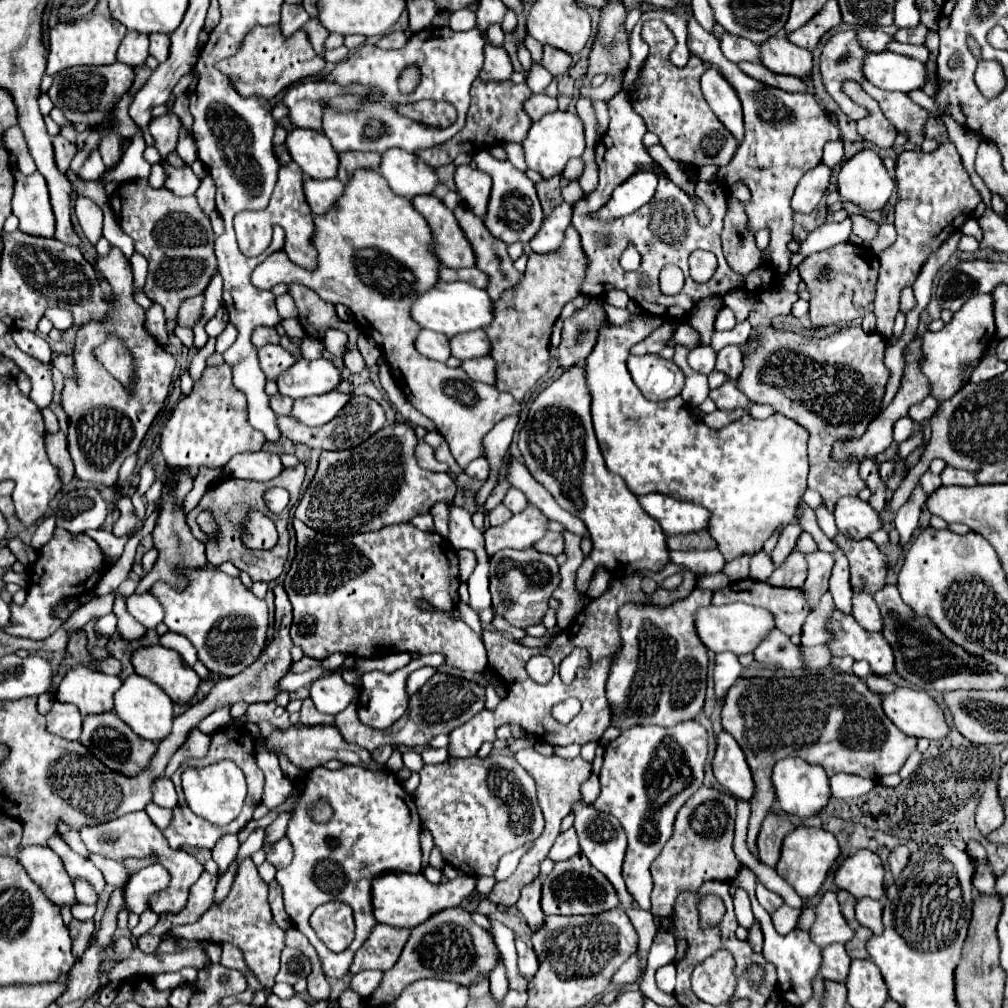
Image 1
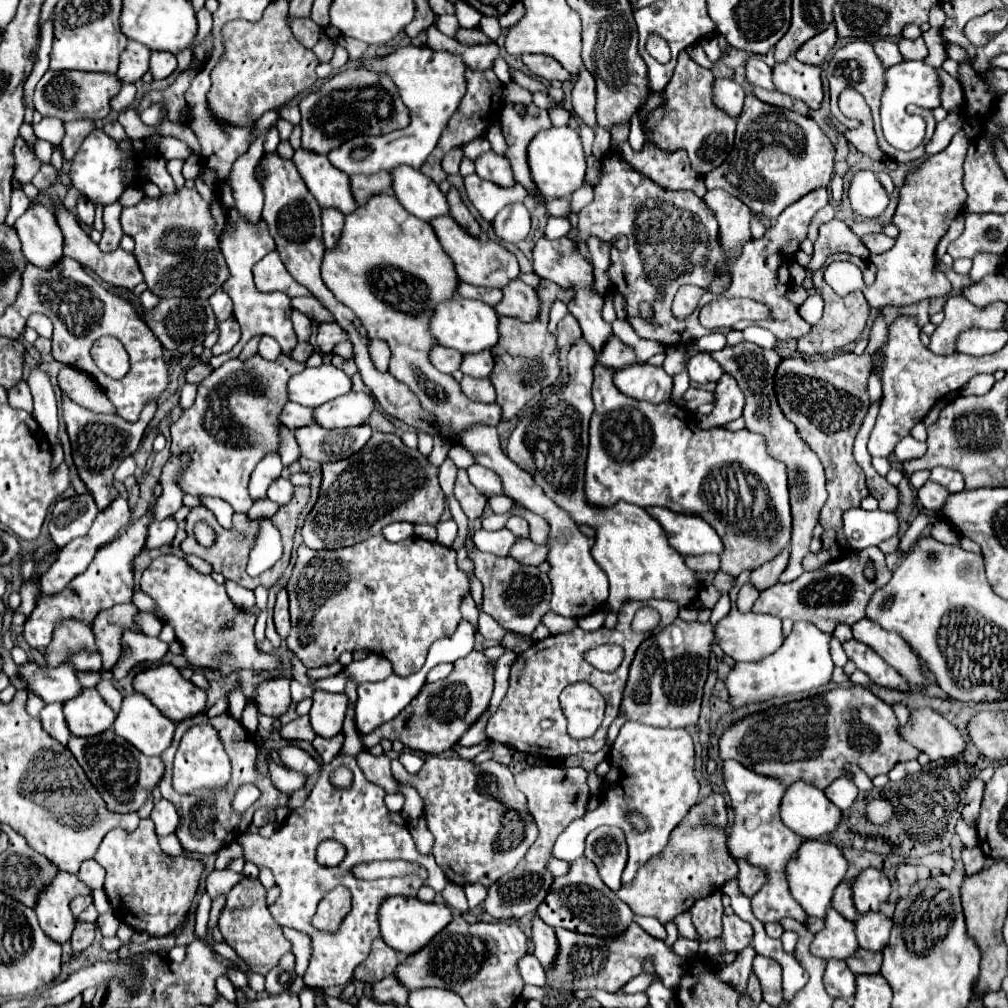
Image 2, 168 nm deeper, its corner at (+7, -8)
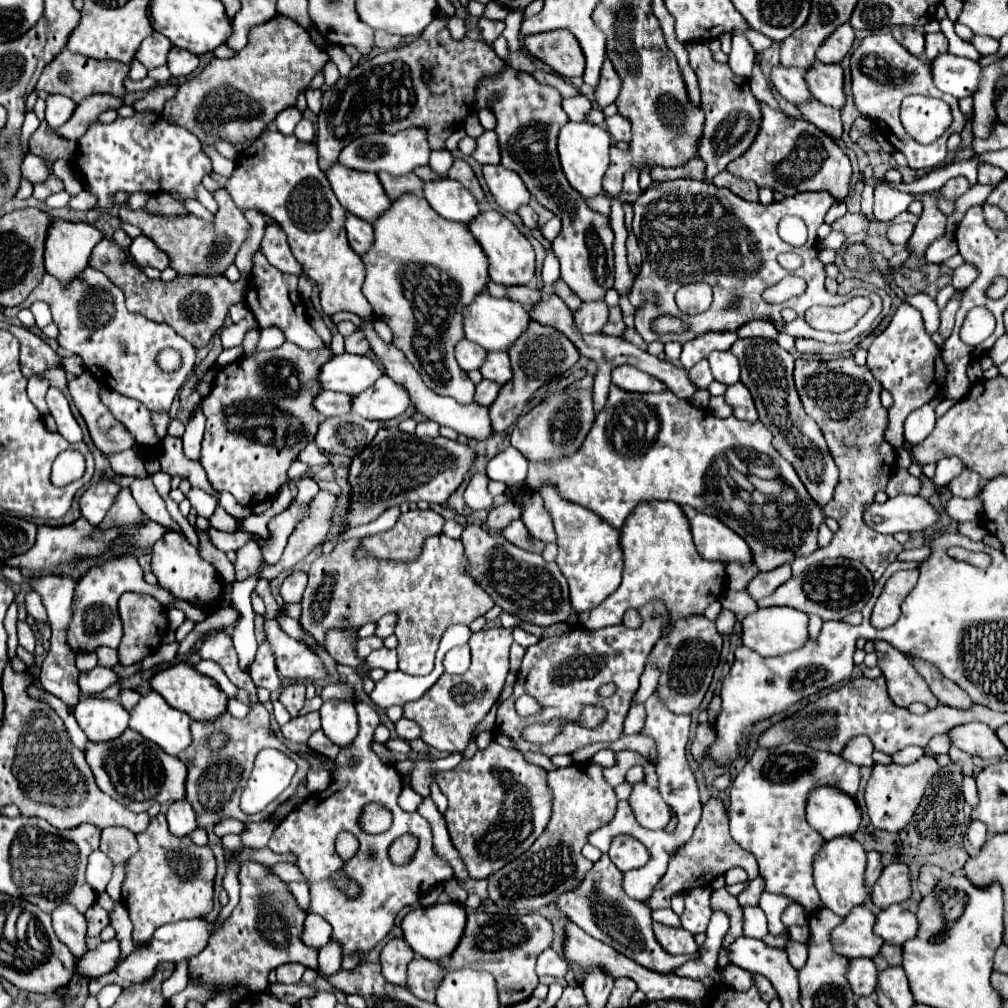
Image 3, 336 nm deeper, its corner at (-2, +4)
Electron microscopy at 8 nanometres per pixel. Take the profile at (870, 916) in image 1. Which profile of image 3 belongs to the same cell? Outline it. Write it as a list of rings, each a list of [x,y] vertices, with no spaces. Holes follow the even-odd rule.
[[[894,904],[876,916],[874,934],[882,936],[884,942],[888,944],[902,946],[906,940],[914,938],[916,932],[918,932],[916,916],[904,910],[900,904]]]

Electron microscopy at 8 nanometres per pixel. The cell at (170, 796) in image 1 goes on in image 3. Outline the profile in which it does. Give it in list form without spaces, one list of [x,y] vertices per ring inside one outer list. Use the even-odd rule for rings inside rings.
[[[172,802],[168,806],[166,818],[170,824],[170,832],[174,836],[188,836],[190,832],[194,832],[198,828],[196,814],[188,802]]]

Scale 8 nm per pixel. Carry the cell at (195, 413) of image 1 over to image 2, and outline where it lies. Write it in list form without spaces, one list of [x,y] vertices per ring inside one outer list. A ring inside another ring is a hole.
[[[257,354],[245,362],[227,360],[199,384],[195,404],[171,426],[171,456],[189,454],[189,446],[193,446],[189,462],[177,478],[185,494],[215,496],[229,502],[235,512],[249,512],[253,504],[247,490],[249,476],[269,450],[277,450],[279,412],[287,402],[287,380],[303,368],[305,364],[285,354],[275,362]]]

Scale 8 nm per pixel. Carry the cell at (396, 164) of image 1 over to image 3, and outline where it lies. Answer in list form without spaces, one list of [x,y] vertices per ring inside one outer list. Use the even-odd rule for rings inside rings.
[[[454,180],[426,182],[424,198],[440,216],[452,222],[470,224],[470,220],[474,220],[480,214],[478,200],[462,184]]]

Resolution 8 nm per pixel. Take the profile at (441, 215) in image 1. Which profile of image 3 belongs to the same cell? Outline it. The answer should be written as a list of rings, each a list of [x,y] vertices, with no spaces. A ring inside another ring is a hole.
[[[488,210],[482,212],[476,220],[470,222],[470,232],[474,238],[480,242],[482,250],[490,258],[490,276],[492,282],[502,284],[502,286],[526,286],[534,272],[536,272],[536,258],[534,258],[534,248],[528,242],[528,238],[500,212]]]

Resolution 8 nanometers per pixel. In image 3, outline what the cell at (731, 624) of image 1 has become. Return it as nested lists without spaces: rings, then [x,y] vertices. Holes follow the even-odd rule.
[[[786,606],[758,608],[754,614],[748,614],[744,618],[742,640],[744,640],[744,646],[752,648],[760,656],[780,656],[780,654],[798,650],[808,640],[808,614]]]

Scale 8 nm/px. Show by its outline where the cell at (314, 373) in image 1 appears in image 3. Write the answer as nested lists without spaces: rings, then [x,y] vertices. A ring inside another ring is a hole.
[[[342,354],[326,362],[318,378],[324,390],[358,394],[370,388],[378,380],[378,376],[384,376],[384,370],[380,370],[378,364],[368,356]]]

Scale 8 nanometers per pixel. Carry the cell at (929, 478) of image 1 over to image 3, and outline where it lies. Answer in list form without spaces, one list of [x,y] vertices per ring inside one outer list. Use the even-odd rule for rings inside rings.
[[[964,470],[958,478],[954,478],[950,482],[950,492],[954,496],[960,496],[960,498],[974,498],[980,494],[980,488],[982,488],[982,478],[976,474],[976,472],[970,472],[970,470]]]

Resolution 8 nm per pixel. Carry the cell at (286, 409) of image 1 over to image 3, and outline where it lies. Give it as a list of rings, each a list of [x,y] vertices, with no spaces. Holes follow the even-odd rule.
[[[320,392],[314,400],[314,406],[322,416],[340,416],[350,412],[350,400],[354,400],[352,394],[346,392]]]

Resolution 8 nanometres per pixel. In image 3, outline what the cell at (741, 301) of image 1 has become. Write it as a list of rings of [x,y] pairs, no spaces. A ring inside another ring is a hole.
[[[752,320],[744,324],[738,332],[738,338],[766,338],[766,340],[778,340],[778,330],[766,322],[766,320]]]

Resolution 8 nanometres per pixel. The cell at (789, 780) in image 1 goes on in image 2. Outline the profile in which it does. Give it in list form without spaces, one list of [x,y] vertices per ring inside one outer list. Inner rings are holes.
[[[797,780],[787,786],[781,800],[781,820],[805,840],[831,834],[839,820],[841,810],[823,794],[823,790]]]

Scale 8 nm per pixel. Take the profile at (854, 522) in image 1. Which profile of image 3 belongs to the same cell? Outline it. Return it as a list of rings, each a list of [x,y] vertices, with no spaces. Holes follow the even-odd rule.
[[[898,494],[896,498],[886,500],[884,504],[866,506],[864,520],[866,524],[880,534],[896,532],[922,532],[938,522],[940,514],[936,508],[922,496]]]

